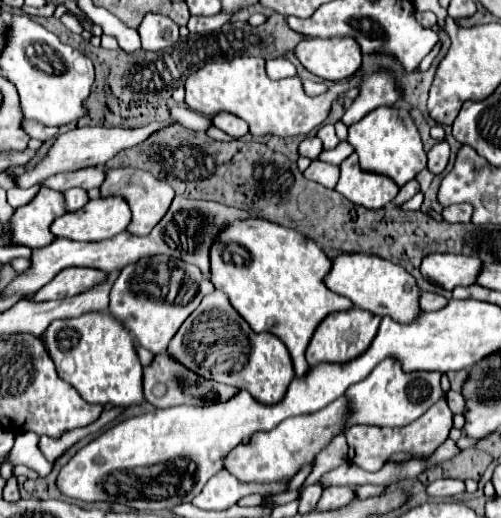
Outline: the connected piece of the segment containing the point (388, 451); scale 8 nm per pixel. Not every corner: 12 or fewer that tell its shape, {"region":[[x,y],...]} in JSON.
{"region":[[443,397],[405,427],[355,425],[349,460],[381,469],[397,451],[429,457],[453,421]]}

